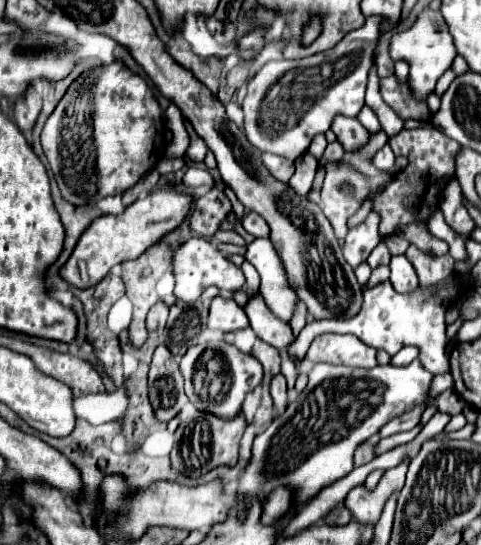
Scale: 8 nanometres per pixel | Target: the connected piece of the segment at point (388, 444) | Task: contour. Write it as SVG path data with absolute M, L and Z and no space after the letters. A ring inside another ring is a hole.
M416 426L416 428L408 430L408 432L400 432L400 434L394 434L394 436L382 438L382 440L380 440L380 442L374 446L376 456L380 456L380 454L384 454L384 452L392 450L394 446L400 446L400 444L404 444L404 442L410 442L410 438L414 438L418 432L420 432L420 426Z

